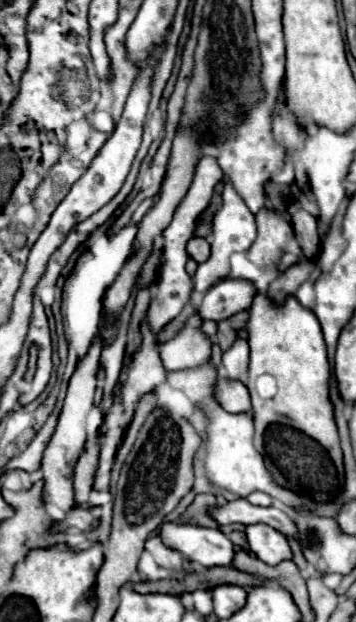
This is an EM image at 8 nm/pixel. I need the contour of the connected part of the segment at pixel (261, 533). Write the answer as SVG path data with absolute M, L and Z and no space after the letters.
M257 523L257 525L249 525L245 529L245 535L247 535L249 549L253 551L253 555L265 561L267 565L277 565L285 559L291 559L289 543L285 535L279 533L277 529Z

